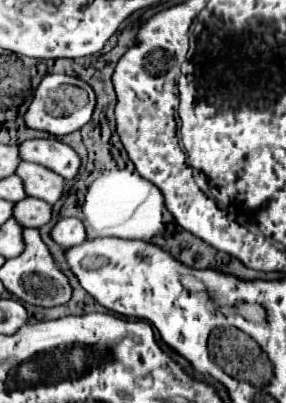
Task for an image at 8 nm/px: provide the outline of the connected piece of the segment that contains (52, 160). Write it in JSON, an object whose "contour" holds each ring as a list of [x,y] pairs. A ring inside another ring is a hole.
{"contour":[[[56,137],[28,139],[18,145],[18,153],[22,161],[44,165],[64,179],[74,179],[80,169],[78,153]]]}

